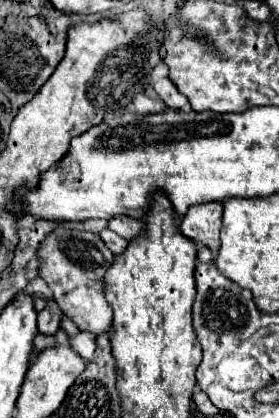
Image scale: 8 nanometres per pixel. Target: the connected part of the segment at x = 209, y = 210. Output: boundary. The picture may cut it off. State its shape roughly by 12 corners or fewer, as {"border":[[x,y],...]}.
{"border":[[219,203],[189,207],[181,233],[215,253],[219,247]]}

